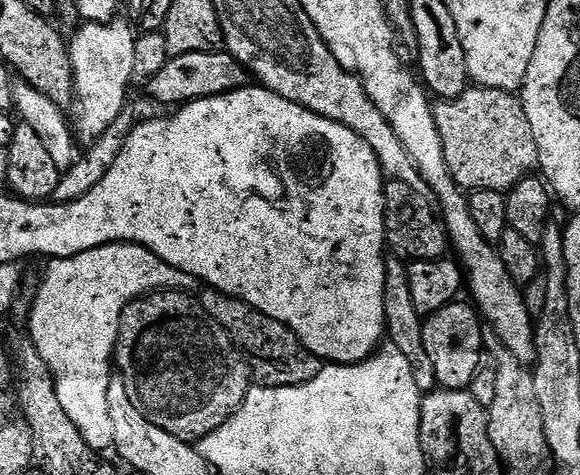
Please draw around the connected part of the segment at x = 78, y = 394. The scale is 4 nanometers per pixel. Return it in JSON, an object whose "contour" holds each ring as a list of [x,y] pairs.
{"contour":[[[131,242],[103,244],[65,260],[52,260],[49,265],[40,289],[34,292],[32,312],[26,321],[26,328],[36,344],[38,354],[56,380],[58,402],[62,402],[62,410],[66,410],[70,422],[78,426],[83,440],[92,449],[106,452],[106,449],[109,451],[114,446],[114,426],[111,425],[110,410],[107,409],[107,395],[112,379],[110,370],[116,334],[120,331],[120,316],[124,307],[153,290],[192,290],[198,282],[190,274],[162,262],[158,254]]]}

